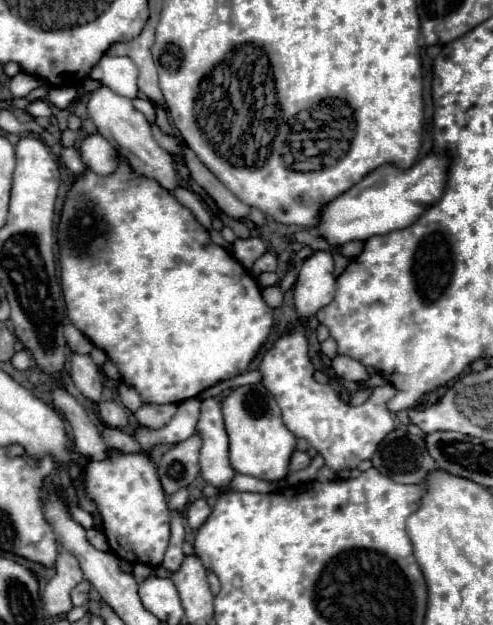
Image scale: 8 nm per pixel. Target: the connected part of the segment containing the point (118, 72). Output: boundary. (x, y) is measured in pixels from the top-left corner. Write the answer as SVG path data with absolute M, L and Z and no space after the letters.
M105 54L95 68L91 68L89 78L101 80L107 88L125 98L137 96L137 68L127 56Z

